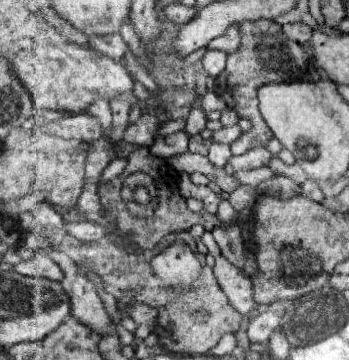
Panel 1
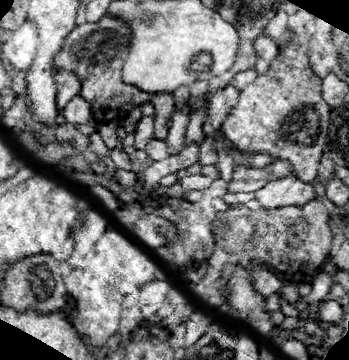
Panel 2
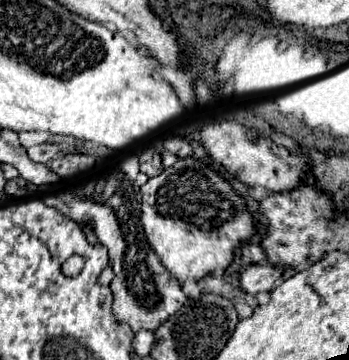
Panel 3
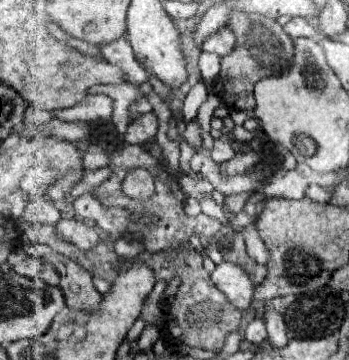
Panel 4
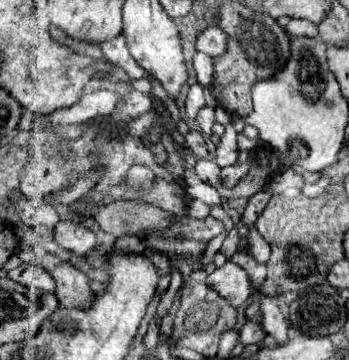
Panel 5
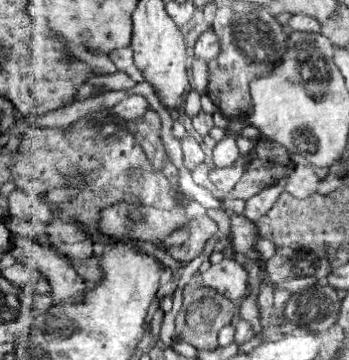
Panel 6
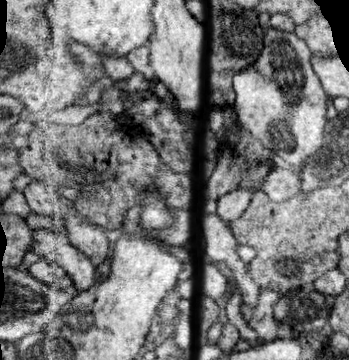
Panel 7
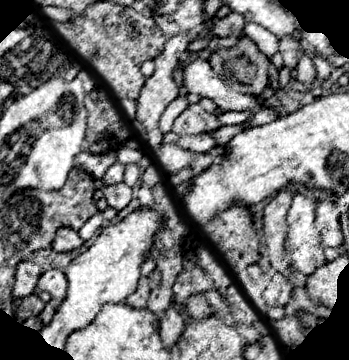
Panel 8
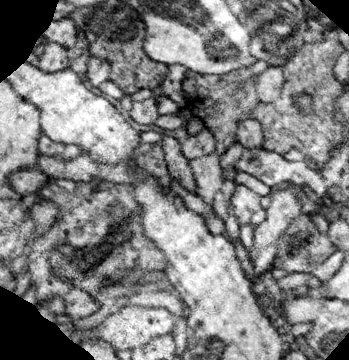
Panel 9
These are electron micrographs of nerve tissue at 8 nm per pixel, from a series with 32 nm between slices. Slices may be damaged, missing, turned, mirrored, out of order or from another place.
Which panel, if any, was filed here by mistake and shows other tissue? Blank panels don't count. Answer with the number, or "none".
3

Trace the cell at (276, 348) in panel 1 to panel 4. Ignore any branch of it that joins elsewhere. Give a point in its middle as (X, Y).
(277, 326)

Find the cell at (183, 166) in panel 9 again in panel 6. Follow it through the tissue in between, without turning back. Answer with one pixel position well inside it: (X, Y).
(193, 155)

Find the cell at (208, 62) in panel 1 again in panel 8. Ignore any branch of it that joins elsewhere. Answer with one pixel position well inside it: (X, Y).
(86, 232)

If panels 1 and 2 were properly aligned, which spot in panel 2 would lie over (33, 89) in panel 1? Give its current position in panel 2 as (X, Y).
(38, 243)

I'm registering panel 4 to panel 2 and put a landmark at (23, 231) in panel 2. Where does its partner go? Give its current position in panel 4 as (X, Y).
(37, 70)

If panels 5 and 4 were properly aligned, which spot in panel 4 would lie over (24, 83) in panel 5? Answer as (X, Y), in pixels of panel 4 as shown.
(24, 82)

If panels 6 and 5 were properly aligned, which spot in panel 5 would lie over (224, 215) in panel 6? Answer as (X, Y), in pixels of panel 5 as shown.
(228, 217)

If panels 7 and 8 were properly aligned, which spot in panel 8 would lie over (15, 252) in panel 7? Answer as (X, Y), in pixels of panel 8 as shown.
(335, 268)

